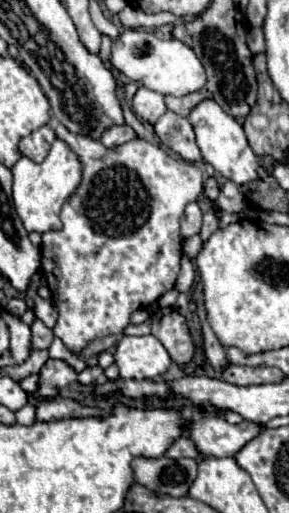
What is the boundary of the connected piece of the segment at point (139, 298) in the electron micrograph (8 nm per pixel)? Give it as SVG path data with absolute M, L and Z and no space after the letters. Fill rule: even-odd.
M63 124L57 126L55 134L79 156L83 178L61 208L63 230L43 234L41 268L57 308L53 332L63 340L69 352L79 356L81 350L95 338L121 334L131 322L131 314L135 310L149 308L175 286L181 262L179 220L185 206L195 202L203 192L203 174L195 164L185 162L169 154L165 148L139 138L117 148L105 148L99 140L77 136Z

